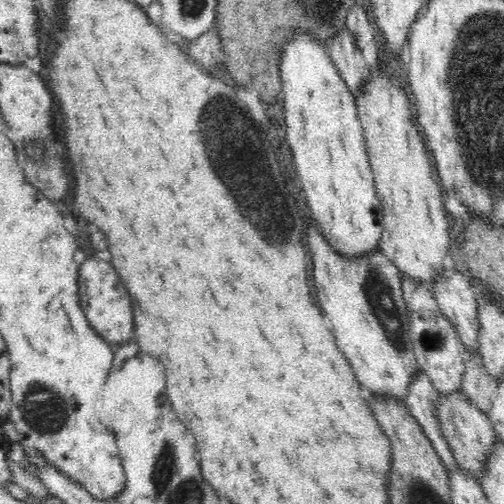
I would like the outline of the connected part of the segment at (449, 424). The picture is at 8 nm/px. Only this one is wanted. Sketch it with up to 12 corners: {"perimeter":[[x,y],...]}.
{"perimeter":[[462,389],[439,393],[438,426],[479,482],[498,438]]}

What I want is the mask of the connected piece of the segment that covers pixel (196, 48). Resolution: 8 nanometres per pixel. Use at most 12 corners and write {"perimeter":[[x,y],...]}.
{"perimeter":[[214,26],[189,41],[189,60],[206,72],[222,57],[221,40]]}

